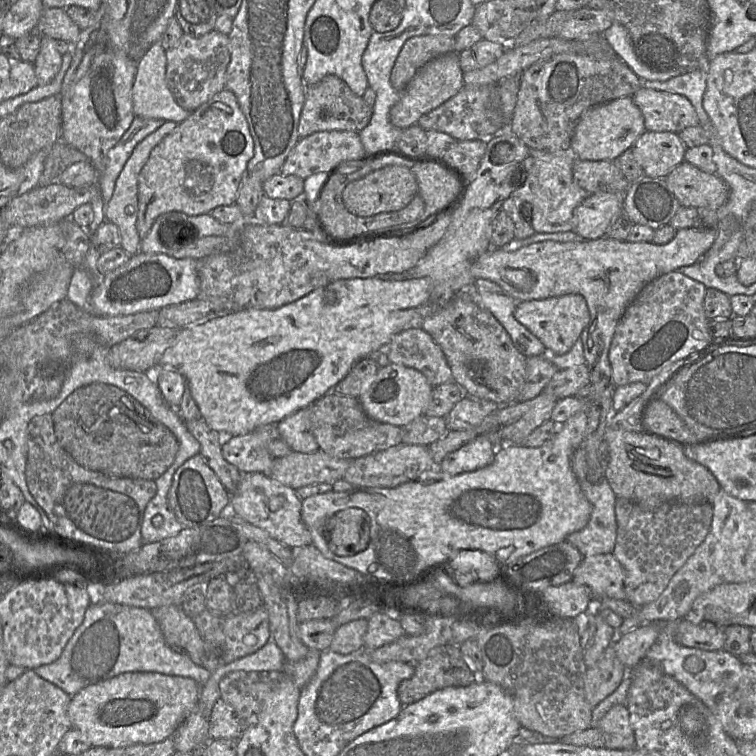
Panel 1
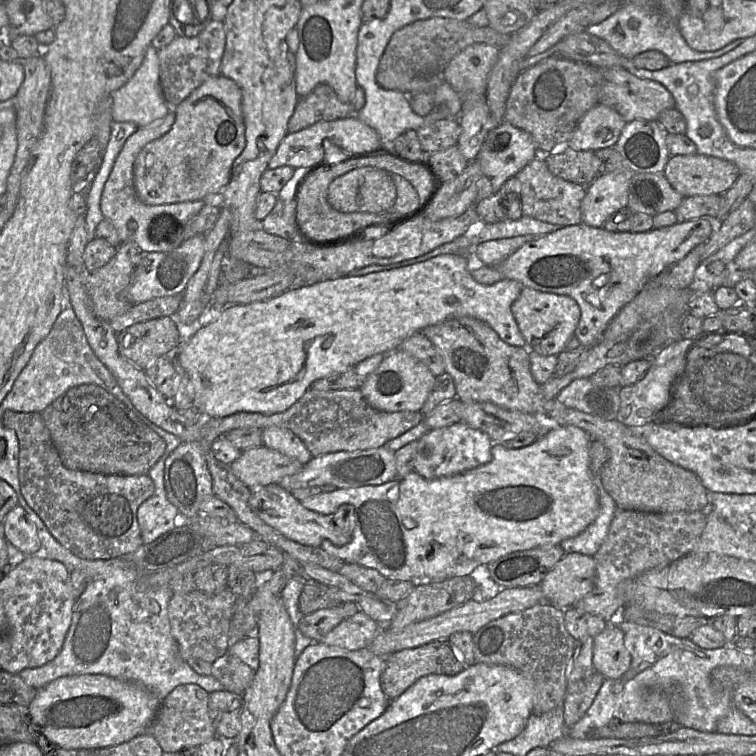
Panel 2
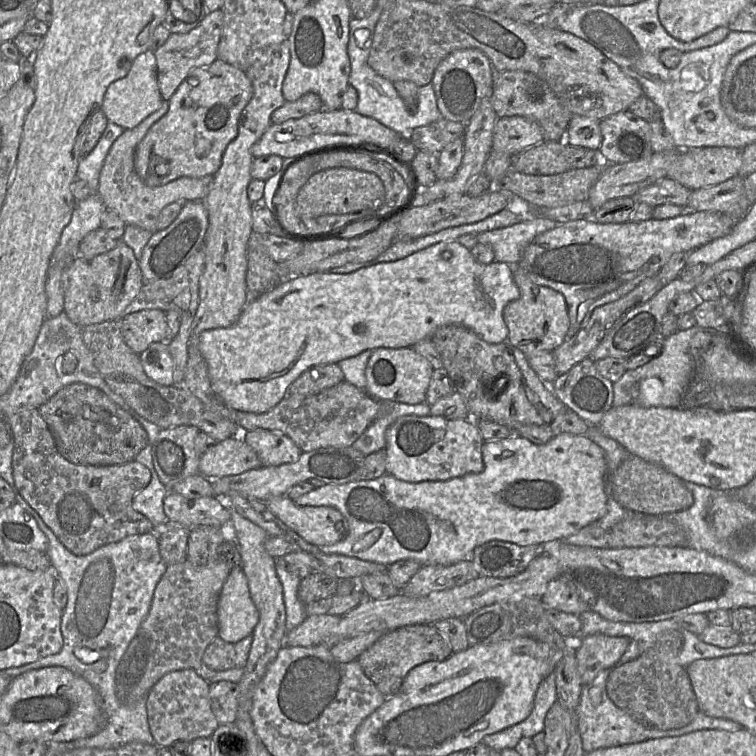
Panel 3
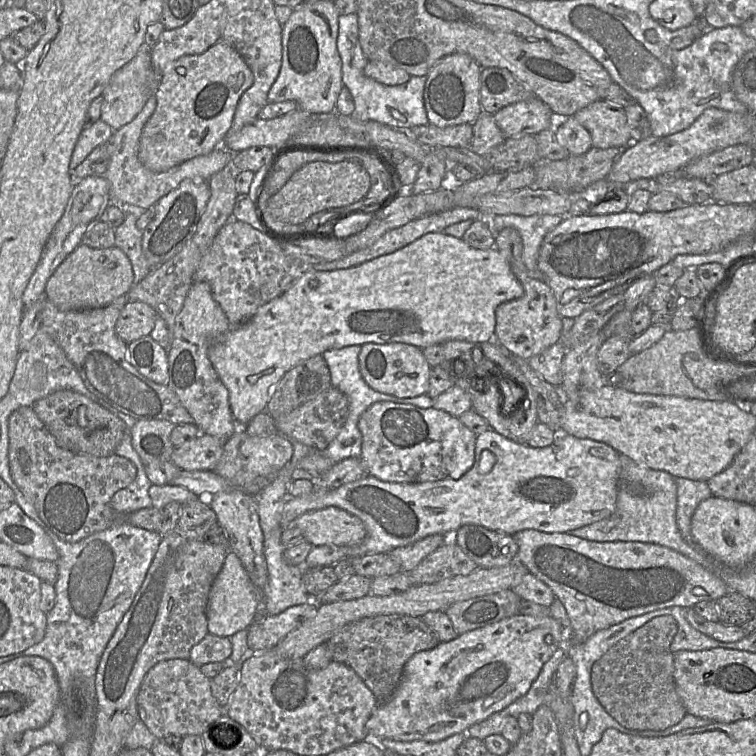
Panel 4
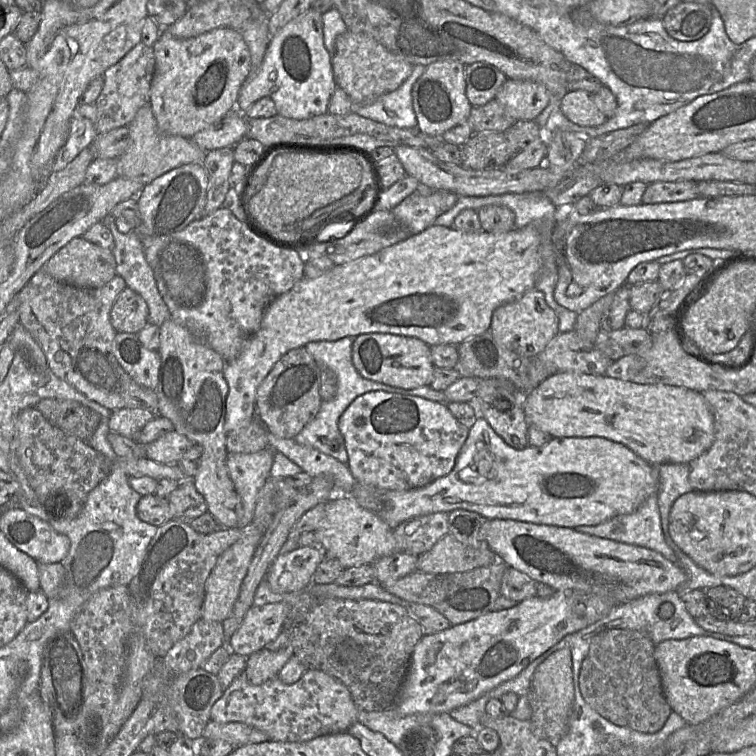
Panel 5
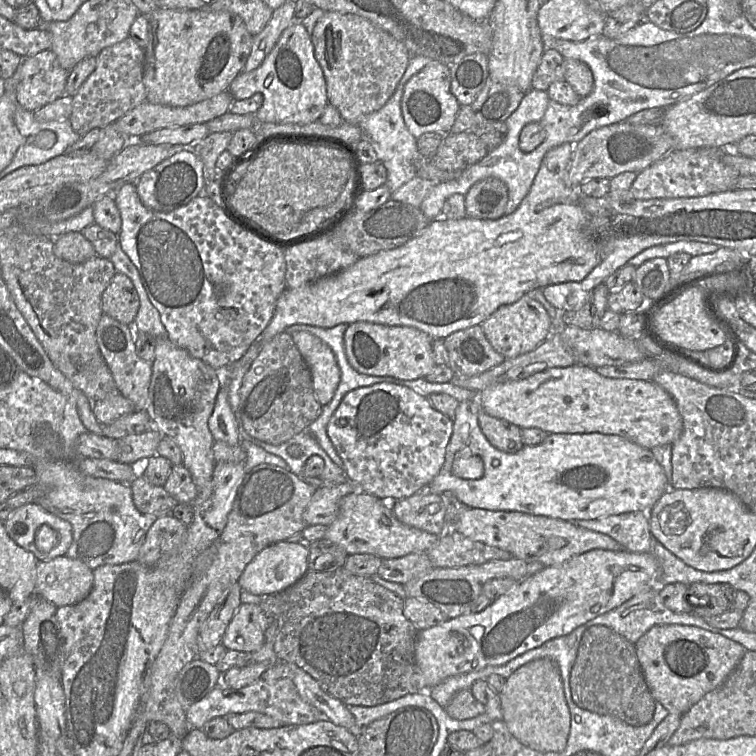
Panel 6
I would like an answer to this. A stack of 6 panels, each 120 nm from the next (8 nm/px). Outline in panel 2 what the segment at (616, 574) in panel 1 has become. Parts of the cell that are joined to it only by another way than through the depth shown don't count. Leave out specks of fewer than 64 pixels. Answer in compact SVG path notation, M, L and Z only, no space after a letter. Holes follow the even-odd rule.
M566 553L544 576L539 584L545 603L565 609L576 603L594 588L596 563L594 555Z

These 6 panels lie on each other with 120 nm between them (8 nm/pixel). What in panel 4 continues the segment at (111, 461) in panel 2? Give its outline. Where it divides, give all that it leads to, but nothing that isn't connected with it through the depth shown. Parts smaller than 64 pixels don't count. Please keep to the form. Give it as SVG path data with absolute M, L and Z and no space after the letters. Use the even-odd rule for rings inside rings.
M60 390L38 400L32 409L59 446L77 454L95 457L113 455L128 433L128 425L123 420L100 404L72 390Z

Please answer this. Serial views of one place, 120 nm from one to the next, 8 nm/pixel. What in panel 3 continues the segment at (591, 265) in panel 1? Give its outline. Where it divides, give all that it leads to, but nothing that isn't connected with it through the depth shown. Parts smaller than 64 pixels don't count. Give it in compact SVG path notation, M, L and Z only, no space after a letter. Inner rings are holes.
M688 211L673 218L624 223L599 223L592 218L559 223L538 235L518 263L530 279L565 297L570 325L578 332L595 308L616 301L645 279L658 274L672 256L693 251L728 235L735 221L715 211Z

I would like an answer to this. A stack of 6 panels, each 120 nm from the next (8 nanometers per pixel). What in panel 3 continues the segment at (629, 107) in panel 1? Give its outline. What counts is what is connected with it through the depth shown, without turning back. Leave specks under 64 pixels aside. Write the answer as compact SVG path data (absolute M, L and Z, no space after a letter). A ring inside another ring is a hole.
M573 115L565 135L566 144L598 150L602 143L600 120Z

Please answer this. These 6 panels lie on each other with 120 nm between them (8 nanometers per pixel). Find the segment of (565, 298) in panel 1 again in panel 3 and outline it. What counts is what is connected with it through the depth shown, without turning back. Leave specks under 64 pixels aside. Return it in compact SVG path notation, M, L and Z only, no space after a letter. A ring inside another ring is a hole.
M518 264L513 265L513 277L519 287L520 297L508 303L503 310L503 318L508 328L506 342L521 350L527 357L554 351L566 340L570 327L565 297L552 288L534 283Z

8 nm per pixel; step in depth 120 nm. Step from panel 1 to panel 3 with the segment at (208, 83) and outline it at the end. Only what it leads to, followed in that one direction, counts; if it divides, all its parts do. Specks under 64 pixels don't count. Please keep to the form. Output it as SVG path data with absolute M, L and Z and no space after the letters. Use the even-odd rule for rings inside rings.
M222 8L209 12L201 22L187 33L170 33L167 40L154 51L156 79L163 101L168 102L191 69L207 66L217 59L224 13Z

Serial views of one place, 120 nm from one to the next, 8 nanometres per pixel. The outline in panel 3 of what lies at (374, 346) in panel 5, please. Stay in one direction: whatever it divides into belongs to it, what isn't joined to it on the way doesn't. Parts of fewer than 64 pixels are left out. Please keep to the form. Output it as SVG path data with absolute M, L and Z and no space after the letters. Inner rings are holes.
M411 347L377 348L373 350L367 363L365 392L377 401L406 404L426 402L433 371L428 360Z

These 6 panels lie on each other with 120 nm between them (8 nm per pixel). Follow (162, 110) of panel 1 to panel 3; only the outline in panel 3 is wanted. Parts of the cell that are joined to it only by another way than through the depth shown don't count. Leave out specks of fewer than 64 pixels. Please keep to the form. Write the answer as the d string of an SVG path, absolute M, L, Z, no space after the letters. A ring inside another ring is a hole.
M150 49L140 53L132 62L128 73L113 81L106 89L101 110L108 122L124 129L137 126L143 119L161 107L162 98L156 79L156 58Z

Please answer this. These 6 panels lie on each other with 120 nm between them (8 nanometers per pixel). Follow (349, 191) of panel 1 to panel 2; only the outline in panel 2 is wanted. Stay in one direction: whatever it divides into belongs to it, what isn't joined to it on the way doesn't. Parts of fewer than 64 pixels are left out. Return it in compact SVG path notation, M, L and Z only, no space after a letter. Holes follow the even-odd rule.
M375 167L356 168L335 178L327 188L327 201L343 213L382 212L393 206L396 187L391 172Z

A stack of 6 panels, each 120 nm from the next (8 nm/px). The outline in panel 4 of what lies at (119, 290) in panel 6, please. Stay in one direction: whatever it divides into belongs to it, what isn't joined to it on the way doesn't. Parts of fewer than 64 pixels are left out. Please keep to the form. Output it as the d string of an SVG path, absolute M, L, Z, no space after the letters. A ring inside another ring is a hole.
M127 302L120 311L115 330L126 344L150 336L158 315L144 302Z

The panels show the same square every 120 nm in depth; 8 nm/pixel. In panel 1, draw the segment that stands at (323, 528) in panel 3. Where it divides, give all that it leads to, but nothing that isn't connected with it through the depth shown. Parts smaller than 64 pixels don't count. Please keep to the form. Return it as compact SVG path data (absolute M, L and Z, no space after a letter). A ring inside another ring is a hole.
M243 473L239 486L230 496L231 510L249 523L264 529L272 537L290 548L312 545L312 537L302 520L302 499L296 490L283 485L264 473ZM355 507L339 511L329 520L324 538L334 554L353 556L368 546L369 518Z

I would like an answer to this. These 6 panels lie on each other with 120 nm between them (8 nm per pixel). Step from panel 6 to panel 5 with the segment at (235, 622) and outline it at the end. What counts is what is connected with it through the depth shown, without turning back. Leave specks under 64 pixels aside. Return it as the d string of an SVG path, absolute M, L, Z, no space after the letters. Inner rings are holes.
M283 602L250 607L228 642L230 651L247 658L264 648L281 633L288 612Z

